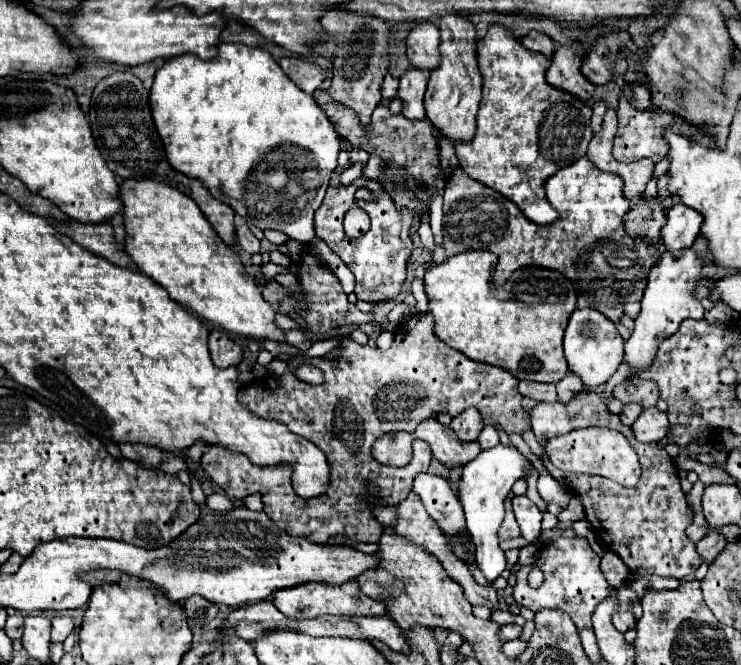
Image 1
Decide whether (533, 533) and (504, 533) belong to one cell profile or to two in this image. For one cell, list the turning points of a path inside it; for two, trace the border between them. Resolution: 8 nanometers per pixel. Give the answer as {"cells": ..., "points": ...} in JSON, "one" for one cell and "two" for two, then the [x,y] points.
{"cells":"two","points":[[512,499],[512,508],[521,532],[521,536]]}

